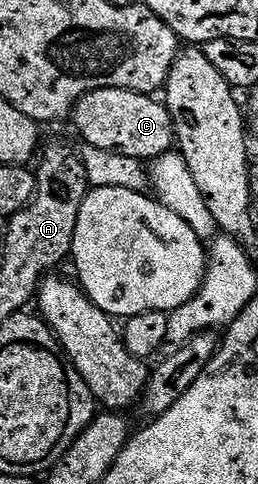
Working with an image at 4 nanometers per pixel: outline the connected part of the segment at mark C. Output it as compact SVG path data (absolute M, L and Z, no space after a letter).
M97 89L80 98L73 107L72 122L88 146L119 152L144 162L152 162L174 149L174 120L162 101L152 95L127 89Z

